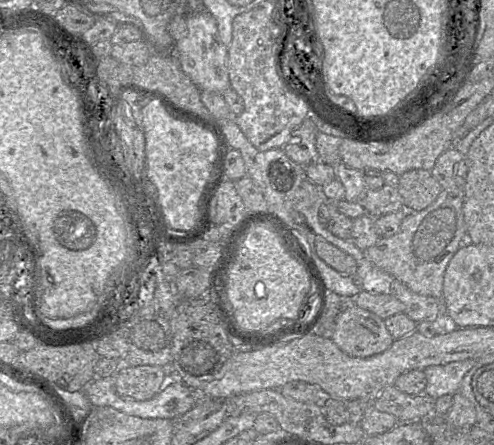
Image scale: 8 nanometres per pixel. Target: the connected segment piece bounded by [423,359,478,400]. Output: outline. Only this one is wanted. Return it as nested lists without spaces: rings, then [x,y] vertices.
[[[466,359],[441,365],[432,365],[423,371],[426,376],[425,394],[433,399],[458,392],[462,379],[478,359]]]

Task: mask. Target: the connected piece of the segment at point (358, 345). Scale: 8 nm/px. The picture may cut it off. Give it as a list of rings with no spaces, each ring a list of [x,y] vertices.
[[[346,305],[342,309],[327,335],[341,351],[360,358],[382,353],[394,341],[383,319],[356,305]]]

